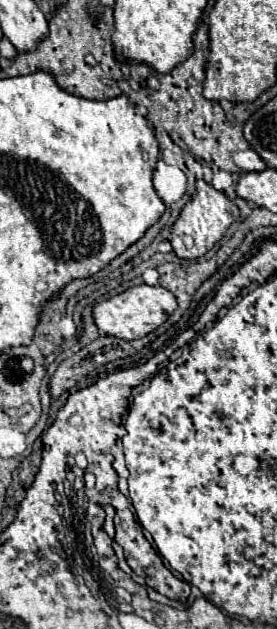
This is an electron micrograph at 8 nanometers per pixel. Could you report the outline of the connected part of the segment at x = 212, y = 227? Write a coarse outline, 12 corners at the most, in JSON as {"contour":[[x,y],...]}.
{"contour":[[198,179],[170,231],[176,257],[202,257],[238,219]]}

